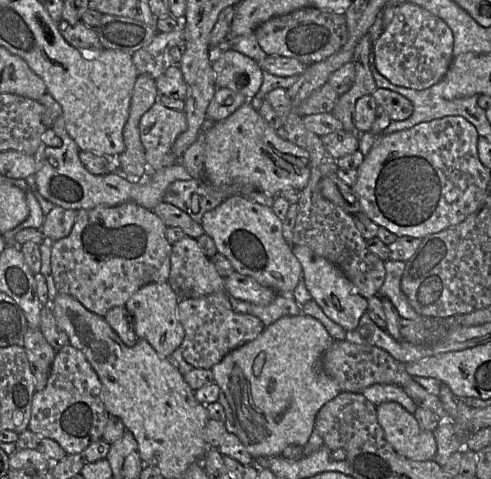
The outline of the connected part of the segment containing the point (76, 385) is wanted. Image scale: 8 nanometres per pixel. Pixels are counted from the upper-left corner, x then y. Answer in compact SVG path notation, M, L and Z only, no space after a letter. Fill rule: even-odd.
M70 344L57 351L45 388L36 391L33 396L28 430L41 437L56 441L68 455L78 454L86 449L88 445L103 437L109 416L101 400L99 377L84 354Z

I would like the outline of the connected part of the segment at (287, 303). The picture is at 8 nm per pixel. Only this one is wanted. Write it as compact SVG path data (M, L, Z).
M276 295L275 299L266 306L256 305L234 297L230 297L230 302L235 312L258 317L265 327L270 326L282 317L303 314L302 306L294 300L292 295Z

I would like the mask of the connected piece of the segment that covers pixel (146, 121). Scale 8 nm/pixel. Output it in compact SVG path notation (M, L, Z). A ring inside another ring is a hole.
M159 99L141 117L139 133L150 170L157 171L177 162L172 146L187 128L184 111L169 109Z

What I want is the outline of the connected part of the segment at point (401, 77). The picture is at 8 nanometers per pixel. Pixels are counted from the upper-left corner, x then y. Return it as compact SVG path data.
M406 1L396 6L392 21L384 28L380 37L373 42L373 53L377 70L391 83L414 90L423 90L439 82L449 69L454 58L453 33L441 18Z

